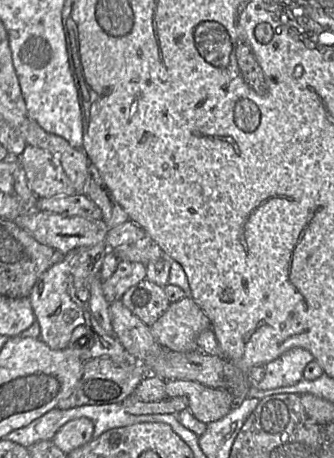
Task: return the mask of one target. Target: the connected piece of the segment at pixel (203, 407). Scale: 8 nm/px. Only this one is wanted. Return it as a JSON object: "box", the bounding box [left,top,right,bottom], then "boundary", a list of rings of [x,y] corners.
{"box":[167,380,232,424],"boundary":[[[167,380],[167,396],[186,396],[188,409],[201,422],[206,424],[226,416],[232,409],[232,398],[226,389],[211,388],[192,380]]]}

